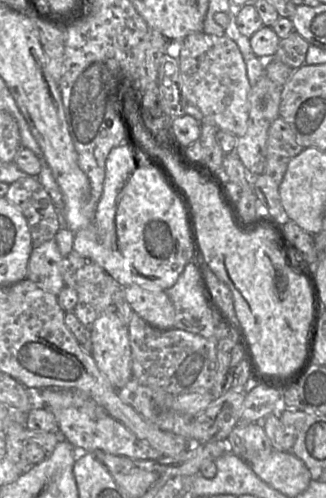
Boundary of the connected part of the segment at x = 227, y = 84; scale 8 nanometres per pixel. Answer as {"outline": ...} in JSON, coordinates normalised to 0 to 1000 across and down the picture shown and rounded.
{"outline":[[[620,64],[589,66],[555,80],[546,112],[546,175],[558,195],[613,219],[626,231],[623,247],[650,247],[727,275],[758,261],[767,185],[773,173],[758,155],[755,122],[721,82],[693,72],[635,70]]]}

